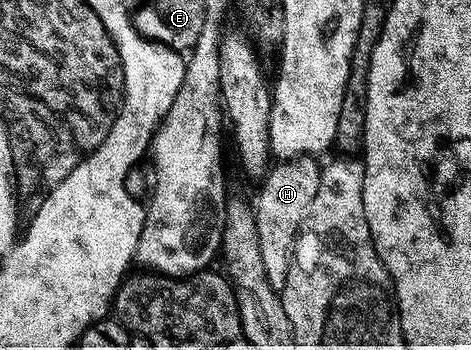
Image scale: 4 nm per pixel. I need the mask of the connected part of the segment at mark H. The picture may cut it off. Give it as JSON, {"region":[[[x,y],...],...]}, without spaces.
{"region":[[[313,156],[293,157],[289,161],[279,161],[267,171],[266,177],[261,181],[262,186],[258,192],[254,207],[256,210],[256,226],[258,234],[258,251],[262,254],[262,270],[266,270],[266,278],[275,292],[283,293],[286,274],[290,270],[292,261],[292,248],[296,245],[296,235],[300,232],[302,222],[310,210],[310,202],[318,192],[321,165]]]}

